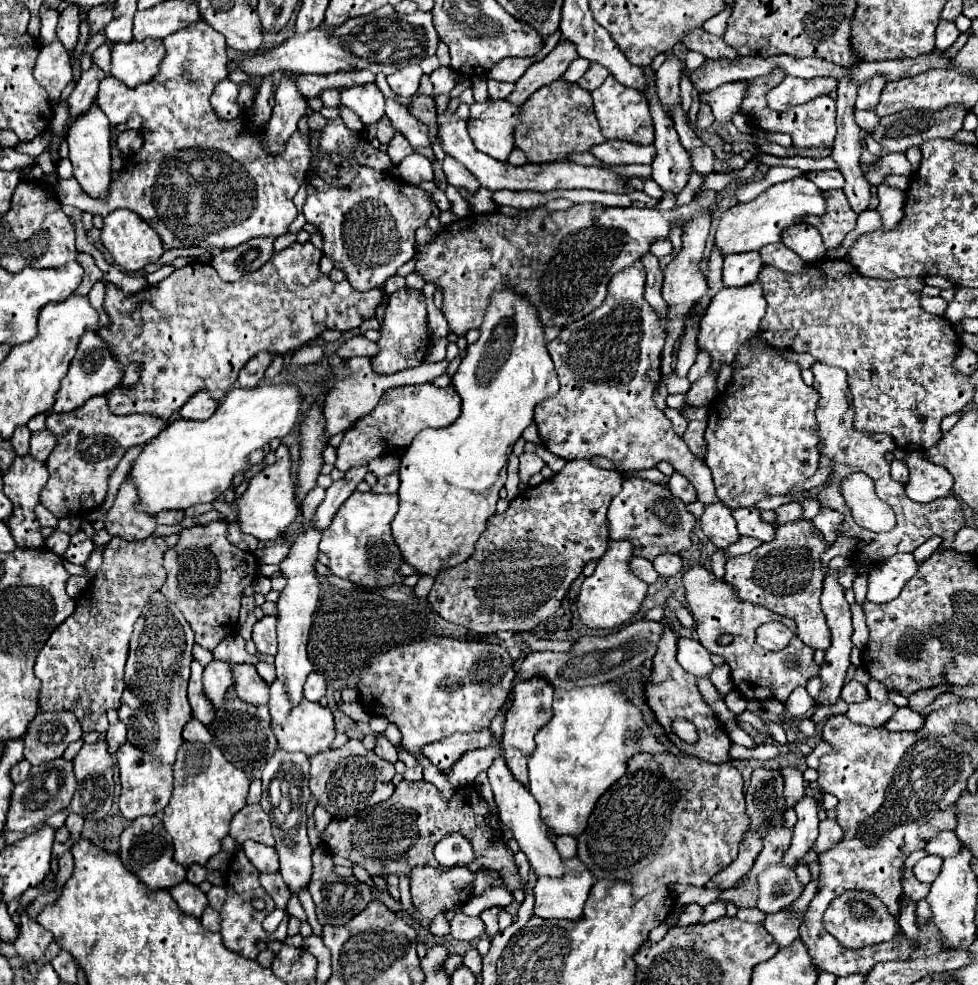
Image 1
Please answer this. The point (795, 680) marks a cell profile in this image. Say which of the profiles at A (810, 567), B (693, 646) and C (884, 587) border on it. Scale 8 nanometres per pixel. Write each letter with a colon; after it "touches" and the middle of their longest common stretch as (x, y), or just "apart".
A: touches (760, 604)
B: touches (703, 647)
C: apart

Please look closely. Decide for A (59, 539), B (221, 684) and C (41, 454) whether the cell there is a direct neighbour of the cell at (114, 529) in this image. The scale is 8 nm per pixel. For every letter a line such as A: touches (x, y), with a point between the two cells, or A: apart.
A: apart
B: apart
C: apart

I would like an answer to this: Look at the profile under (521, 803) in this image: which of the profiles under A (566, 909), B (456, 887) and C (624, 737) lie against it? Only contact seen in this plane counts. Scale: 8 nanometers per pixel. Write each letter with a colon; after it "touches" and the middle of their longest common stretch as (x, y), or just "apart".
A: touches (555, 877)
B: apart
C: touches (539, 808)

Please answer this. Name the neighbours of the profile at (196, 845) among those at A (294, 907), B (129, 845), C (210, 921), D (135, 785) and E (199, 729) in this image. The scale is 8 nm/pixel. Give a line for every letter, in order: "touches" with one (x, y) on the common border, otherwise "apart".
A: apart
B: touches (173, 844)
C: apart
D: touches (171, 790)
E: touches (197, 742)

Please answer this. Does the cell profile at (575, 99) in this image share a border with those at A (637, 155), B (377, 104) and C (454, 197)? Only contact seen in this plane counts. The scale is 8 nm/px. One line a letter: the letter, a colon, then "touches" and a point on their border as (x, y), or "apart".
A: touches (597, 143)
B: apart
C: apart

